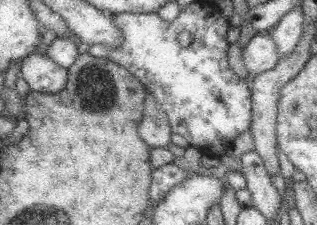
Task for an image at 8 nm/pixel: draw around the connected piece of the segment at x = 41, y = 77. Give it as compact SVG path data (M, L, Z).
M28 54L22 61L18 73L28 88L43 94L60 92L68 79L67 70L56 65L46 54Z

